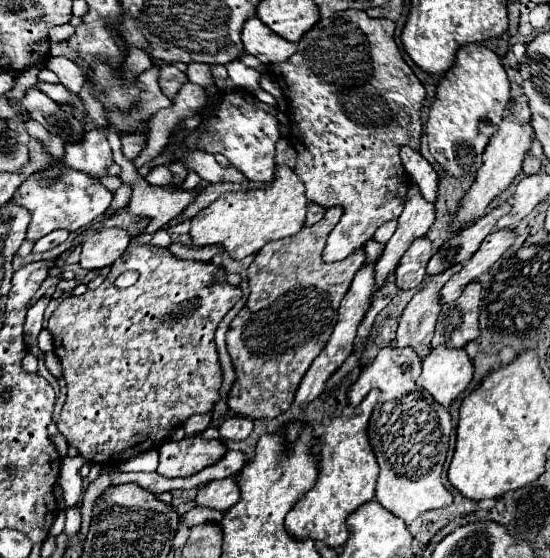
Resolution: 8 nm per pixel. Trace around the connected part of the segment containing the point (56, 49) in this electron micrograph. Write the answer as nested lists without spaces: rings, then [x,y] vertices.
[[[51,42],[51,56],[67,56],[67,58],[71,58],[73,62],[77,62],[75,58],[77,58],[77,54],[67,46],[67,42],[63,42],[63,44],[55,44],[55,42]]]

